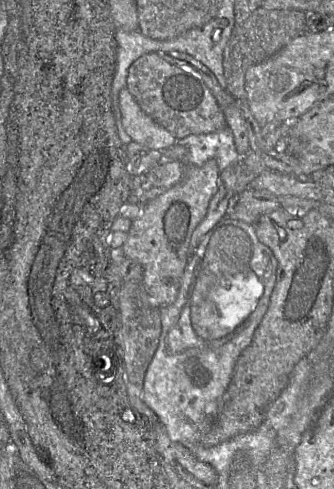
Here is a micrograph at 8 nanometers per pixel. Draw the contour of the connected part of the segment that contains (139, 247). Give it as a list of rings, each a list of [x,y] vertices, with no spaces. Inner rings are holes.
[[[178,141],[164,152],[164,160],[177,160],[185,165],[184,175],[165,193],[140,205],[140,214],[131,220],[127,240],[122,246],[125,258],[141,264],[142,283],[149,302],[158,308],[172,304],[178,295],[190,257],[192,233],[204,219],[220,183],[220,171],[215,159],[209,159],[202,166],[193,166],[186,163],[186,157],[187,148]]]

